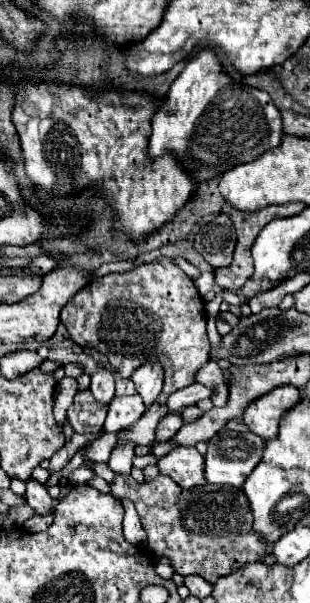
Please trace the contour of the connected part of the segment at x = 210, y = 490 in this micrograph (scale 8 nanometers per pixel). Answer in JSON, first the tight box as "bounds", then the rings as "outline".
{"bounds":[110,474,266,584],"outline":[[[116,474],[114,482],[110,484],[110,492],[118,500],[134,502],[134,506],[140,514],[142,526],[148,534],[148,546],[158,556],[168,558],[174,572],[178,572],[180,576],[198,574],[206,582],[214,584],[218,578],[238,570],[242,564],[260,562],[266,556],[266,544],[262,542],[262,538],[258,538],[258,534],[254,534],[254,530],[250,530],[252,518],[250,518],[250,508],[248,508],[246,496],[242,494],[242,488],[204,484],[204,486],[196,486],[196,488],[190,488],[188,492],[184,492],[170,476],[164,476],[164,474],[158,474],[158,478],[146,480],[142,484],[134,482],[132,478],[126,478],[122,474]]]}

